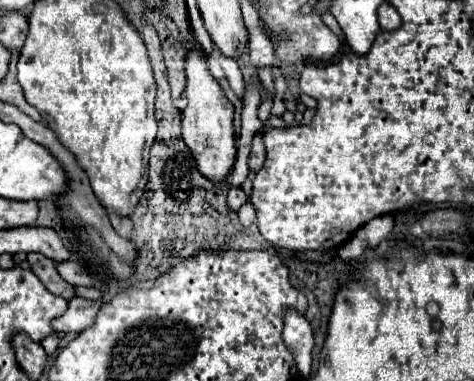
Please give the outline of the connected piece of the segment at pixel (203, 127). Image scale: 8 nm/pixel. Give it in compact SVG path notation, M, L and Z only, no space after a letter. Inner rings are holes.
M191 46L185 56L185 78L185 96L189 104L183 110L183 140L195 156L199 172L209 180L223 180L233 168L237 154L233 132L233 106L221 90L219 82L209 72L207 58L197 46Z

